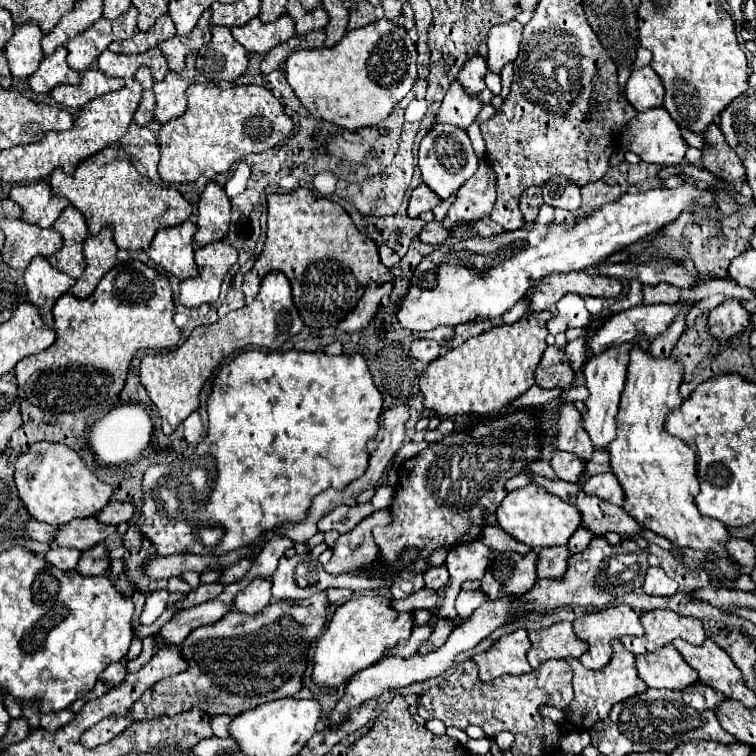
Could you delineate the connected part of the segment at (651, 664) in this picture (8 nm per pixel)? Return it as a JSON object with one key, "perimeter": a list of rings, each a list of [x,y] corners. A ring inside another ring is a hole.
{"perimeter":[[[674,645],[660,647],[646,655],[636,655],[636,669],[640,679],[654,689],[680,691],[698,681],[698,673],[688,667]]]}

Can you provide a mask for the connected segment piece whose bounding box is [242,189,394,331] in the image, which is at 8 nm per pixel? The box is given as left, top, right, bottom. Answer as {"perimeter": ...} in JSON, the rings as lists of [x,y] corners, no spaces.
{"perimeter":[[[294,189],[290,193],[268,195],[268,237],[260,257],[256,259],[254,267],[244,275],[242,283],[242,291],[248,299],[256,297],[260,281],[268,271],[280,271],[288,277],[294,305],[300,311],[304,325],[314,327],[314,331],[336,327],[356,307],[370,281],[388,283],[394,279],[392,271],[384,267],[378,259],[378,245],[354,227],[350,215],[338,203],[318,197],[310,189]]]}

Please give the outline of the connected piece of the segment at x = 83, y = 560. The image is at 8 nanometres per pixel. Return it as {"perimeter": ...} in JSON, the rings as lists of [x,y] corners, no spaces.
{"perimeter":[[[96,545],[92,549],[82,551],[80,561],[76,565],[76,573],[84,573],[84,575],[106,575],[106,569],[110,565],[108,559],[108,551],[104,545]]]}

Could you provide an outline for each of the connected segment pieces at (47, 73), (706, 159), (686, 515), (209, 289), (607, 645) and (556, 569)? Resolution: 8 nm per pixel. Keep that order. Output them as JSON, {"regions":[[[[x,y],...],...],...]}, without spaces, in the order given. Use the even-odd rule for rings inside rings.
{"regions":[[[[60,45],[52,55],[46,55],[36,69],[36,73],[28,79],[34,93],[48,93],[60,83],[76,85],[80,81],[80,75],[68,67],[66,63],[66,47]]],[[[710,125],[710,129],[706,133],[702,133],[702,135],[708,139],[708,147],[702,149],[702,153],[704,153],[702,165],[710,173],[718,175],[720,179],[724,179],[730,185],[748,181],[748,175],[746,175],[746,169],[744,169],[740,157],[726,143],[720,127]]],[[[632,345],[630,349],[630,365],[628,365],[628,377],[620,399],[620,413],[616,415],[616,439],[610,443],[610,467],[616,475],[618,483],[624,491],[624,505],[622,509],[628,511],[638,523],[642,523],[646,529],[674,541],[682,547],[694,547],[700,551],[716,551],[718,559],[714,561],[728,579],[736,579],[740,573],[732,569],[734,559],[726,553],[726,539],[728,531],[724,523],[704,517],[698,513],[698,507],[694,503],[694,495],[698,493],[698,479],[696,479],[696,453],[678,437],[672,437],[664,429],[664,419],[672,409],[678,409],[682,405],[682,397],[678,393],[678,387],[682,383],[682,369],[684,365],[674,357],[652,357],[648,351],[642,351],[640,345]]],[[[224,241],[204,245],[196,251],[198,275],[180,283],[180,303],[186,307],[198,307],[202,303],[214,303],[220,293],[220,285],[228,269],[238,261],[236,249]]],[[[614,605],[576,619],[574,633],[590,645],[580,657],[580,663],[588,669],[602,669],[612,659],[614,639],[622,639],[624,635],[642,637],[644,629],[638,613],[630,605]]],[[[552,547],[552,549],[538,549],[538,561],[536,561],[536,575],[554,579],[562,577],[566,569],[566,559],[570,557],[568,547]]]]}

